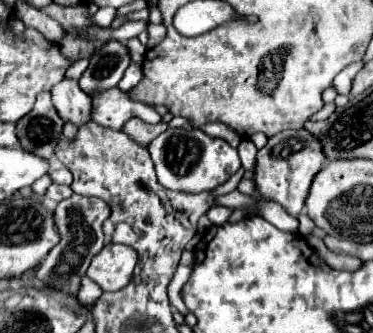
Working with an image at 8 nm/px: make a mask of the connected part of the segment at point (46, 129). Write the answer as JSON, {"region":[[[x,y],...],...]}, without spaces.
{"region":[[[50,92],[38,94],[34,108],[16,124],[20,148],[48,160],[62,136],[62,126],[64,120],[58,116],[50,100]]]}

